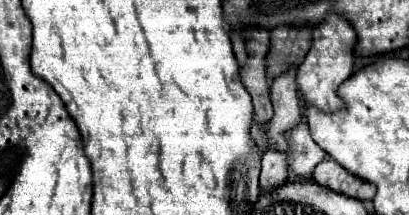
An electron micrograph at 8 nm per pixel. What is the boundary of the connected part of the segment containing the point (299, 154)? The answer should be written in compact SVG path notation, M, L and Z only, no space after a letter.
M302 117L302 123L290 131L288 145L290 145L288 165L292 169L292 175L310 179L312 169L324 159L326 153L310 137L310 131L308 131L304 117Z

